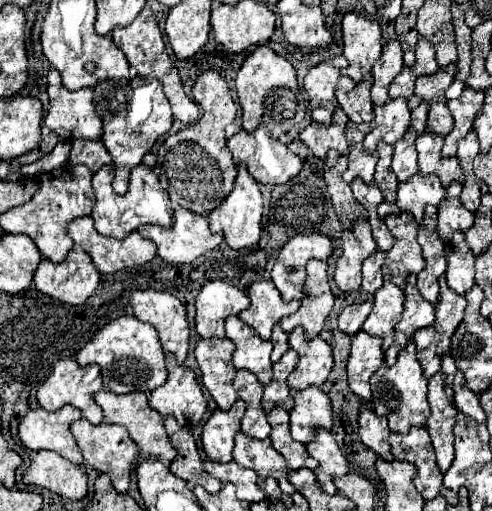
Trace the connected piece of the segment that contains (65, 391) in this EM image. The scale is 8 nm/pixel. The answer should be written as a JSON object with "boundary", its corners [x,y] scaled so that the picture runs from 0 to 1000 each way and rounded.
{"boundary":[[[122,703],[102,738],[81,753],[73,781],[77,793],[93,804],[114,804],[126,793],[142,789],[167,804],[183,828],[207,828],[207,800],[191,789],[187,769],[207,757],[207,738],[191,746],[175,742],[175,722],[159,714],[154,703]]]}

